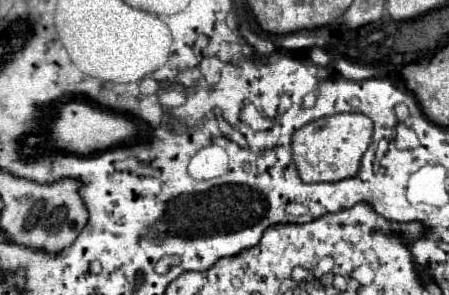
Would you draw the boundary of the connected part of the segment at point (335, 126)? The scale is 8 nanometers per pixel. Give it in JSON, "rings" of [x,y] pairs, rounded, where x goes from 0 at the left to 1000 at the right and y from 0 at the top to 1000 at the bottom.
{"rings":[[[746,386],[710,400],[653,454],[653,549],[675,617],[755,617],[786,603],[831,475],[831,414],[813,386]]]}

